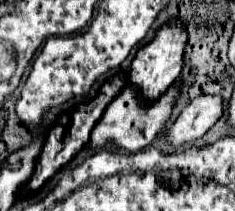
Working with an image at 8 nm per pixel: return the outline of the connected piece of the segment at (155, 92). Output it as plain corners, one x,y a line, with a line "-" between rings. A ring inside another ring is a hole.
170,19
156,31
156,37
148,45
138,49
138,53
132,61
132,69
128,73
128,81
140,87
144,99
148,99
148,101
158,99
170,87
170,83
180,75
180,71
184,67
182,55
184,55
186,43
188,43
188,31
186,31
184,21

